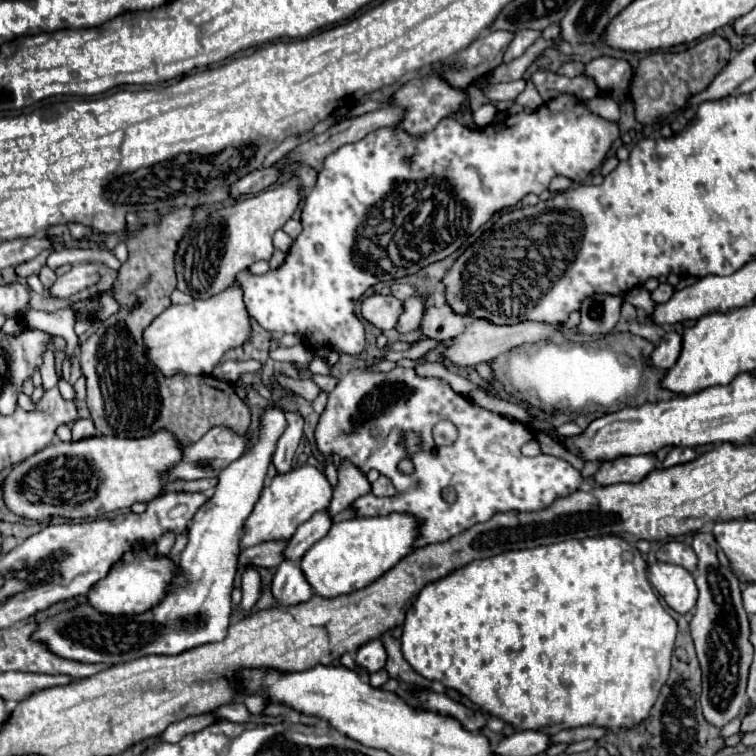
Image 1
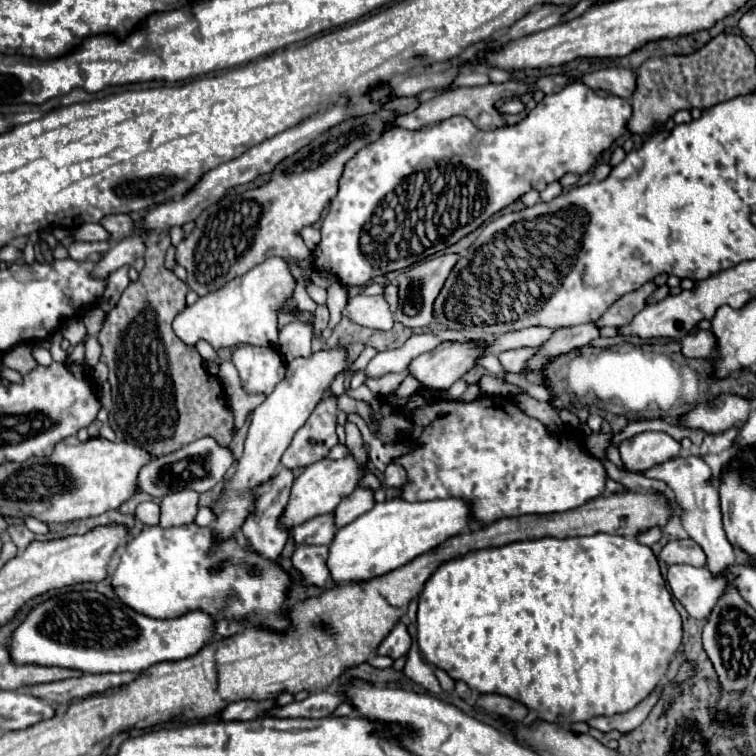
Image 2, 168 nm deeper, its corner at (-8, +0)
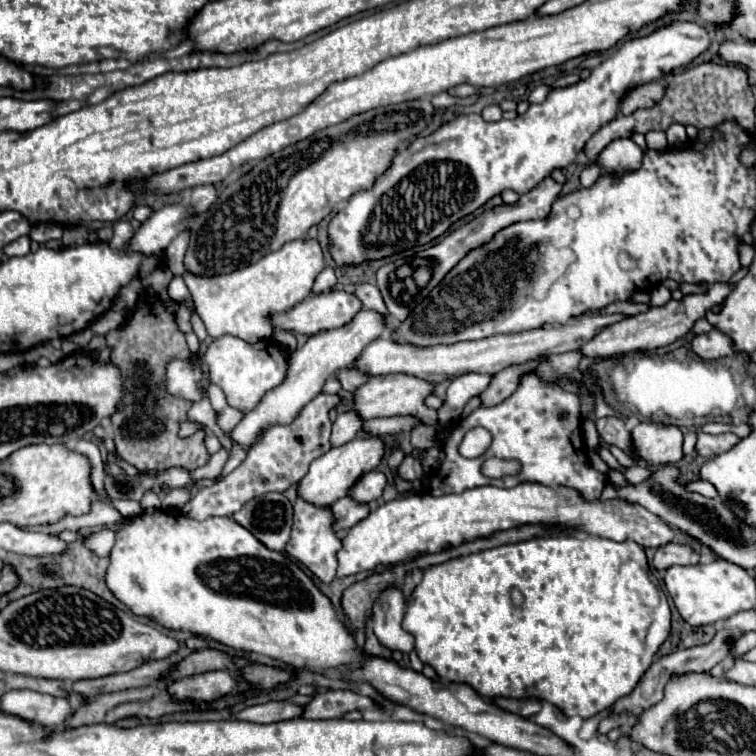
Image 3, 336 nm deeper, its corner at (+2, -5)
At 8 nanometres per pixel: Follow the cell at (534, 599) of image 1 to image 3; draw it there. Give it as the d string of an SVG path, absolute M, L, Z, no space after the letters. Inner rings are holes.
M556 534L430 566L406 604L402 626L416 638L418 658L432 666L442 682L468 684L484 698L538 698L554 704L564 716L592 718L628 696L650 668L658 648L670 636L670 606L650 572L644 548L636 542L614 542L594 534ZM512 588L524 594L522 606L510 602Z

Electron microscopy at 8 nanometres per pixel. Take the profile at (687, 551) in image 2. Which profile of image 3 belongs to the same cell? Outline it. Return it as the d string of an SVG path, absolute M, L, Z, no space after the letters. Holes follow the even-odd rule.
M668 542L666 546L660 546L656 550L652 562L654 562L656 570L666 570L666 568L670 568L674 564L690 566L690 564L698 564L700 562L700 554L696 554L690 546Z

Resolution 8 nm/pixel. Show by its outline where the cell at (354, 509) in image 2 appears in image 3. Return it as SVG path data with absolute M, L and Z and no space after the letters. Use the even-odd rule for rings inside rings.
M368 472L366 476L362 476L352 492L350 492L350 498L358 504L372 504L376 502L380 496L382 496L382 490L384 490L384 484L386 484L386 476L380 474L380 472Z

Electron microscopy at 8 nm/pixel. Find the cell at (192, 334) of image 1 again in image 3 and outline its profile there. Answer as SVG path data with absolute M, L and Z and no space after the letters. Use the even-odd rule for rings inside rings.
M294 240L284 244L278 252L264 256L256 264L234 270L232 274L200 278L186 272L184 282L192 294L196 314L212 338L230 334L246 340L248 344L256 344L272 336L272 314L282 314L310 296L314 278L322 268L324 256L318 242Z

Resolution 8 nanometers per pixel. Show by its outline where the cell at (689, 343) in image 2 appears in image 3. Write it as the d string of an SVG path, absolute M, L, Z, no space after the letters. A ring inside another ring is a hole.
M716 328L702 336L694 336L690 342L690 348L702 360L716 360L716 358L734 354L734 346L730 344L730 338L722 332L718 332Z

